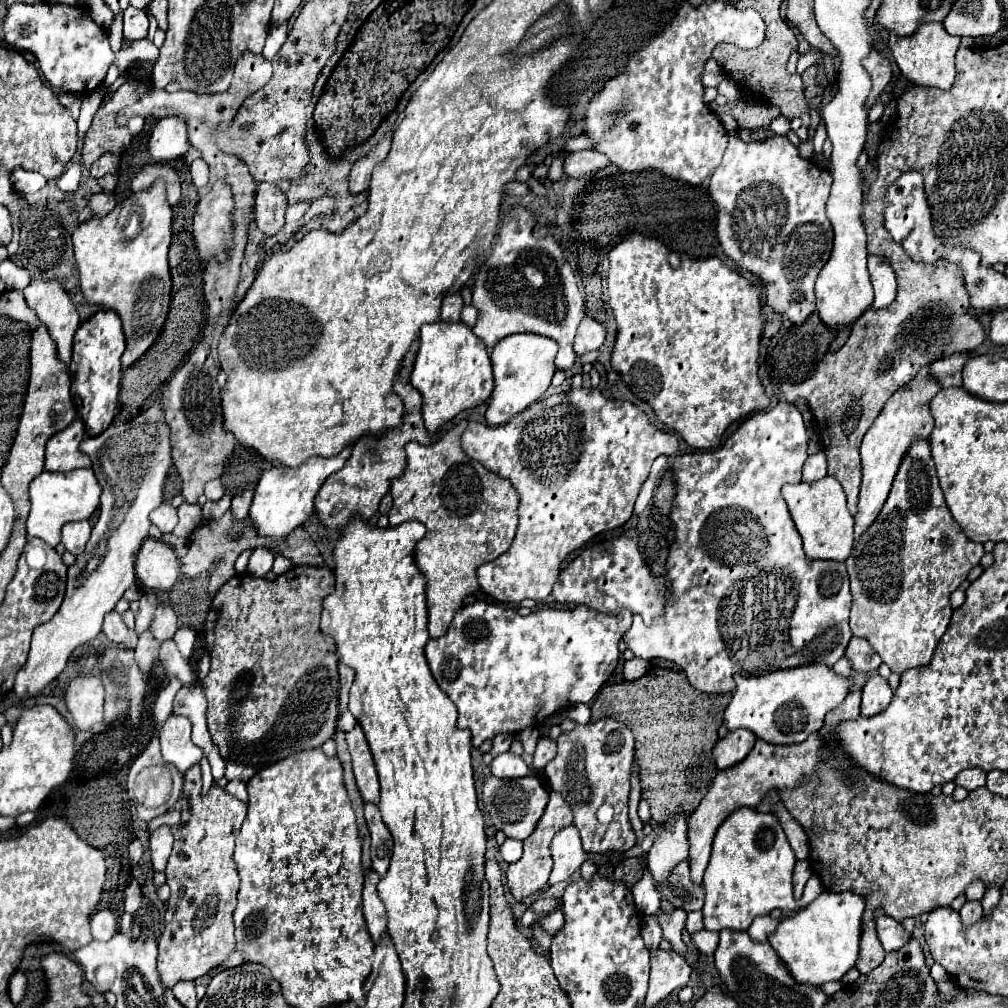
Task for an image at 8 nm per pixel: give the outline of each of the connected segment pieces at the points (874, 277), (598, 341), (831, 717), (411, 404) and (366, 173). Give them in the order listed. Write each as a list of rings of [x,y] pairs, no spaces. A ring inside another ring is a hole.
[[[868,256],[868,272],[874,288],[874,302],[870,310],[886,308],[896,298],[896,274],[890,262],[882,256]]]
[[[586,316],[580,322],[574,338],[574,352],[578,356],[584,356],[586,352],[598,350],[604,344],[604,338],[606,338],[606,330],[602,328],[602,324],[596,322],[592,316]]]
[[[850,692],[846,700],[826,716],[826,724],[834,726],[840,720],[856,720],[860,716],[860,694],[862,692]]]
[[[400,380],[394,382],[394,392],[404,402],[404,418],[402,418],[402,424],[398,426],[398,430],[394,428],[392,432],[388,432],[384,440],[376,440],[372,436],[360,438],[354,444],[352,454],[346,460],[346,464],[342,466],[342,470],[338,470],[332,476],[328,476],[326,482],[322,484],[322,488],[318,490],[314,506],[316,506],[318,518],[322,520],[324,526],[328,526],[328,528],[342,528],[348,522],[350,514],[362,514],[362,518],[366,518],[366,520],[370,516],[374,516],[378,512],[378,504],[380,504],[382,496],[390,490],[390,482],[394,478],[402,476],[402,472],[406,470],[406,462],[408,460],[406,460],[404,444],[408,444],[410,440],[416,440],[420,444],[430,446],[430,444],[436,442],[436,438],[442,432],[452,430],[458,422],[468,420],[470,414],[472,414],[472,408],[470,408],[464,414],[456,416],[452,422],[448,422],[438,434],[428,434],[428,430],[424,426],[424,420],[422,420],[422,394],[416,388],[412,388],[410,384],[404,384]]]
[[[386,134],[378,146],[372,148],[372,152],[368,156],[364,156],[362,160],[358,160],[350,172],[350,178],[348,178],[348,190],[352,196],[356,194],[362,194],[364,190],[368,190],[370,186],[370,174],[372,170],[386,158],[388,150],[390,150],[390,140],[392,140],[392,134]]]

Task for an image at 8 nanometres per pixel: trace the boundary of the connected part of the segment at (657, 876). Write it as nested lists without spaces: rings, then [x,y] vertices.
[[[684,816],[670,818],[664,824],[662,832],[656,836],[654,846],[648,852],[648,868],[652,872],[654,886],[660,896],[660,908],[666,916],[670,916],[674,912],[674,906],[668,902],[668,898],[664,898],[664,894],[660,890],[662,880],[668,878],[668,874],[672,874],[672,866],[678,866],[686,858],[688,858],[686,818]]]

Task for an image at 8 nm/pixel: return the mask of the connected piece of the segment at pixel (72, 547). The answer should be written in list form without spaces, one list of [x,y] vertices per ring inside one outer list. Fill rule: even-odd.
[[[88,520],[68,522],[68,524],[62,526],[62,544],[74,556],[84,552],[88,538],[90,538],[90,524],[88,524]]]

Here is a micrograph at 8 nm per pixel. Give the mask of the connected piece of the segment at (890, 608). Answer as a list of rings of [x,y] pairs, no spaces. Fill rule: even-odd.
[[[916,438],[900,462],[900,470],[896,472],[892,490],[876,522],[862,534],[858,546],[854,546],[850,558],[846,560],[852,590],[852,634],[866,638],[892,672],[900,674],[916,666],[928,666],[932,652],[940,636],[946,632],[952,616],[950,594],[966,580],[968,572],[978,566],[982,556],[982,544],[966,538],[944,502],[930,456],[930,442]]]

